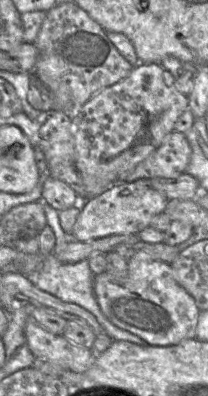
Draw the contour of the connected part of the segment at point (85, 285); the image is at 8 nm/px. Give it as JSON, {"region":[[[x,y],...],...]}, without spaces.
{"region":[[[52,252],[49,256],[44,257],[44,266],[39,273],[34,276],[26,277],[40,291],[52,294],[58,299],[66,302],[72,300],[74,302],[80,303],[78,304],[78,306],[90,312],[95,317],[99,325],[103,328],[105,333],[110,336],[113,341],[127,341],[137,345],[148,345],[140,337],[116,327],[104,316],[96,298],[94,299],[92,282],[87,278],[86,275],[88,263],[88,260],[84,260],[77,263],[62,263]]]}

